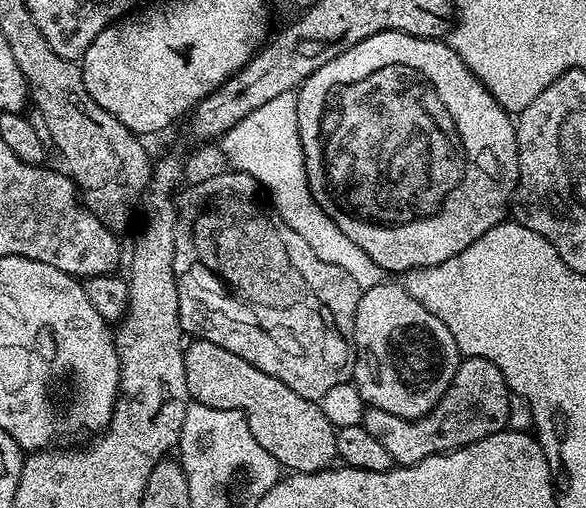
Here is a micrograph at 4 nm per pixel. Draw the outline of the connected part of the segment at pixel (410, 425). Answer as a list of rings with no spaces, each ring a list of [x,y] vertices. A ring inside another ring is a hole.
[[[464,357],[442,399],[424,417],[390,415],[390,411],[365,408],[362,424],[373,439],[390,451],[397,466],[417,465],[422,459],[450,453],[509,428],[510,390],[502,371],[481,357]]]

